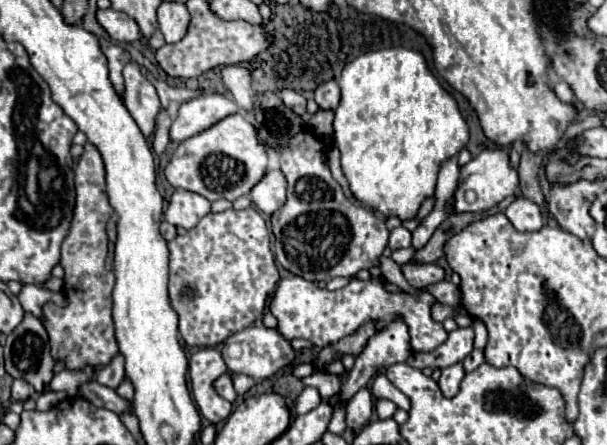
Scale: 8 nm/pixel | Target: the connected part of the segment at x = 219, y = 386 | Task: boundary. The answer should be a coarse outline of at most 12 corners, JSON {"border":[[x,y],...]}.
{"border":[[228,374],[214,380],[214,390],[228,402],[236,400],[236,390]]}

